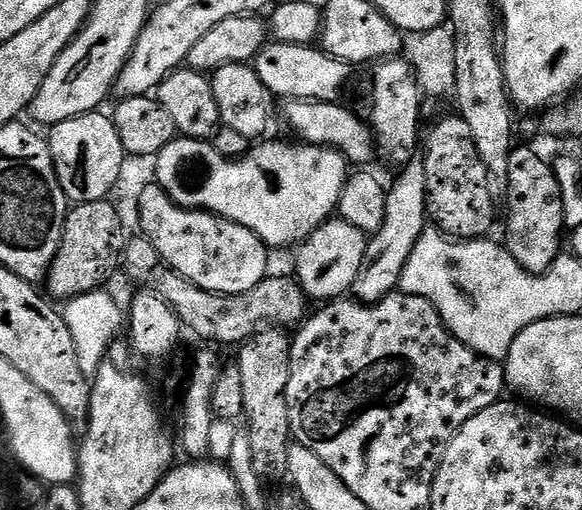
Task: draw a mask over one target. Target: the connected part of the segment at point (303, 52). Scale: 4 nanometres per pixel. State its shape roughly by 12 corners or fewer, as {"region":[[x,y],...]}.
{"region":[[267,42],[271,96],[337,103],[351,68],[314,45]]}

